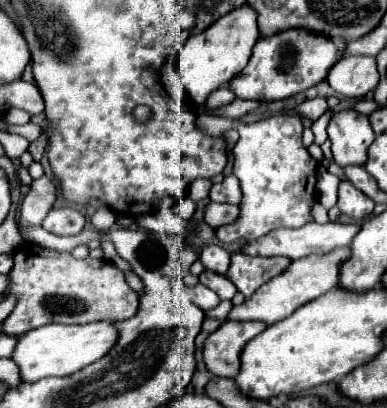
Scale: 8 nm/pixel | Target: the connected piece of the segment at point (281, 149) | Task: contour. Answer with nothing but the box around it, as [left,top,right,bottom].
[220,115,318,241]

